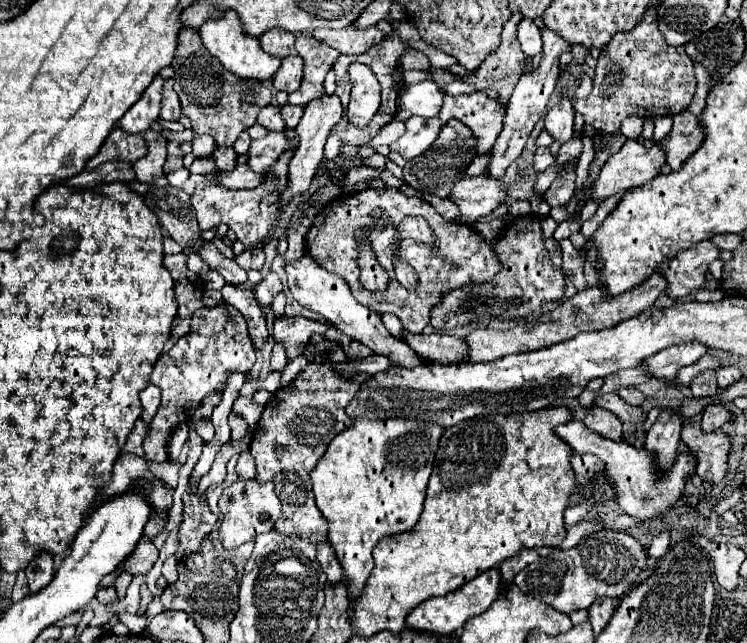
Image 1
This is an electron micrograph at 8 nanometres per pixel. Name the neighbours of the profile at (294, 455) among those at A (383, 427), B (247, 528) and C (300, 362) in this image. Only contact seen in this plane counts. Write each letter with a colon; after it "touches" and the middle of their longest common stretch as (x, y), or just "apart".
A: touches (311, 481)
B: touches (275, 494)
C: touches (297, 375)

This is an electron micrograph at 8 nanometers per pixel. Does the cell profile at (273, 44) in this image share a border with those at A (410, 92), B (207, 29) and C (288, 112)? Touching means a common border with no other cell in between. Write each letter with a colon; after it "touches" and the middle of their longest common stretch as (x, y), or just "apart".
A: apart
B: touches (266, 51)
C: apart

